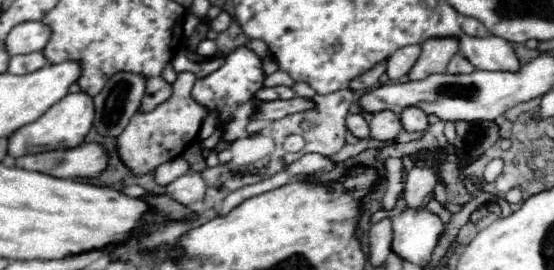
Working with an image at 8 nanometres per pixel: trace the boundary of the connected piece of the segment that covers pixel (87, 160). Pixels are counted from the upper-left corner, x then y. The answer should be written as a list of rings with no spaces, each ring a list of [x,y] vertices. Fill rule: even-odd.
[[[80,143],[68,151],[44,151],[16,159],[16,167],[40,171],[58,179],[92,179],[108,167],[108,151],[102,143]]]

